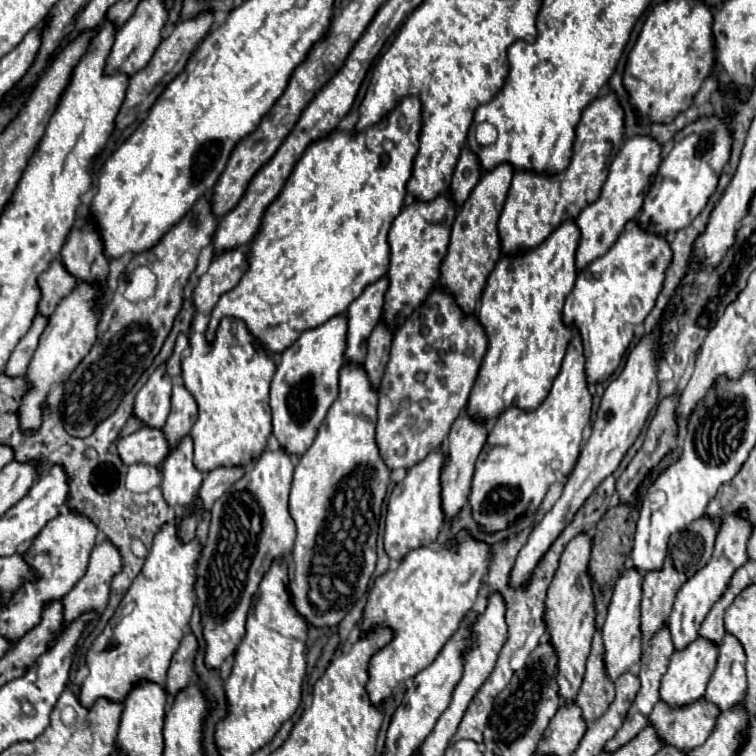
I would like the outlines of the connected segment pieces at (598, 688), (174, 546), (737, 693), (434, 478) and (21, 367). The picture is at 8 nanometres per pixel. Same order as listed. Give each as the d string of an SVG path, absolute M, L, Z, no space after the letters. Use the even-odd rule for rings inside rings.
M596 630L592 640L592 652L586 664L584 682L576 702L580 704L584 718L592 722L598 720L608 710L612 700L614 700L614 682L606 678L606 668L602 666L602 632Z
M204 512L202 522L196 530L196 538L188 544L178 542L176 522L164 524L162 530L156 534L142 572L134 578L114 616L86 652L88 676L82 680L78 694L78 702L84 708L90 710L100 698L106 698L110 702L124 702L128 692L140 682L154 682L160 686L166 682L170 658L184 636L184 630L188 630L188 622L196 602L194 570L202 550L200 544L206 540L208 534L208 522L210 512Z
M724 634L716 670L708 682L704 698L714 702L720 710L728 710L744 700L746 694L746 654L738 638Z
M434 450L426 456L426 460L418 462L408 470L402 480L402 492L388 496L388 512L386 512L386 528L384 528L384 550L390 560L400 562L410 550L428 546L438 538L438 532L444 524L442 500L440 500L440 470L446 454L442 450Z
M40 314L34 318L34 324L26 332L26 336L18 342L18 346L14 348L14 352L12 352L12 356L10 356L8 364L6 364L6 370L4 370L6 376L18 378L18 376L24 376L26 374L28 362L30 362L36 346L38 346L38 338L40 338L42 330L46 328L46 324L48 324L48 318L44 318Z

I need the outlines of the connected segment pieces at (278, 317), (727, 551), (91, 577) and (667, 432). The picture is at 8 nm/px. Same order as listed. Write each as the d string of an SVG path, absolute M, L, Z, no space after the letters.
M404 98L382 122L370 126L366 132L334 132L306 148L278 198L264 210L260 230L250 242L250 266L246 274L214 306L206 330L208 342L214 342L222 316L230 316L246 324L268 356L282 354L304 330L344 314L366 286L386 276L390 262L387 241L390 222L402 210L406 182L412 176L422 122L420 108L420 100Z
M738 510L734 514L728 514L724 520L722 520L722 526L718 530L718 536L716 536L716 544L714 544L714 554L710 558L710 562L698 570L692 578L688 578L678 594L676 594L676 600L674 600L674 606L672 606L672 614L668 618L668 626L670 626L670 632L672 632L672 640L674 640L674 646L676 648L684 648L686 644L690 644L692 640L698 638L698 630L700 630L700 624L702 620L706 618L706 614L710 612L710 608L714 606L714 602L724 594L724 590L728 588L730 584L730 578L732 574L748 562L748 554L746 554L746 546L748 546L748 540L750 540L750 534L752 534L752 524L750 520L746 518L746 510Z
M100 540L94 546L86 574L76 582L76 586L62 598L62 608L66 610L66 618L62 618L62 628L72 624L86 612L102 612L108 604L110 580L122 568L122 558L116 546L108 540Z
M666 396L660 400L658 412L646 430L646 440L642 448L636 452L636 456L616 482L620 502L630 502L634 498L638 484L650 472L650 468L654 468L672 448L676 448L678 444L676 408L678 408L676 396Z

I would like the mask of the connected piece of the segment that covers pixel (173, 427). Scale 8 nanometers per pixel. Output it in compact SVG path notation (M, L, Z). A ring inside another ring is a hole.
M174 384L172 412L166 420L166 426L162 428L162 432L166 434L166 440L170 442L170 450L178 446L178 438L184 438L186 434L190 434L196 422L196 416L198 416L198 406L196 406L194 396L182 384Z

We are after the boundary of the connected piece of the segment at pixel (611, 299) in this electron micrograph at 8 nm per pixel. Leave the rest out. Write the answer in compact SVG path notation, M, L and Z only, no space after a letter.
M632 220L604 256L596 258L590 266L578 272L574 290L566 298L562 320L566 326L574 326L580 332L588 384L608 380L620 366L622 356L634 338L634 328L642 324L654 308L670 258L672 250L668 242L658 234L644 232L638 222Z

